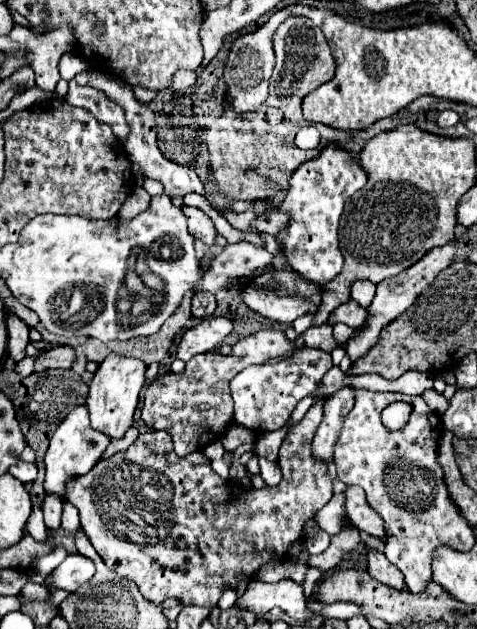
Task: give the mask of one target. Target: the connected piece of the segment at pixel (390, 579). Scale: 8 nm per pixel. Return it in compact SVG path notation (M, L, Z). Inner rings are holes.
M376 550L368 552L368 572L374 580L382 582L384 586L392 586L394 590L404 590L404 578L402 572L388 562L388 558Z

